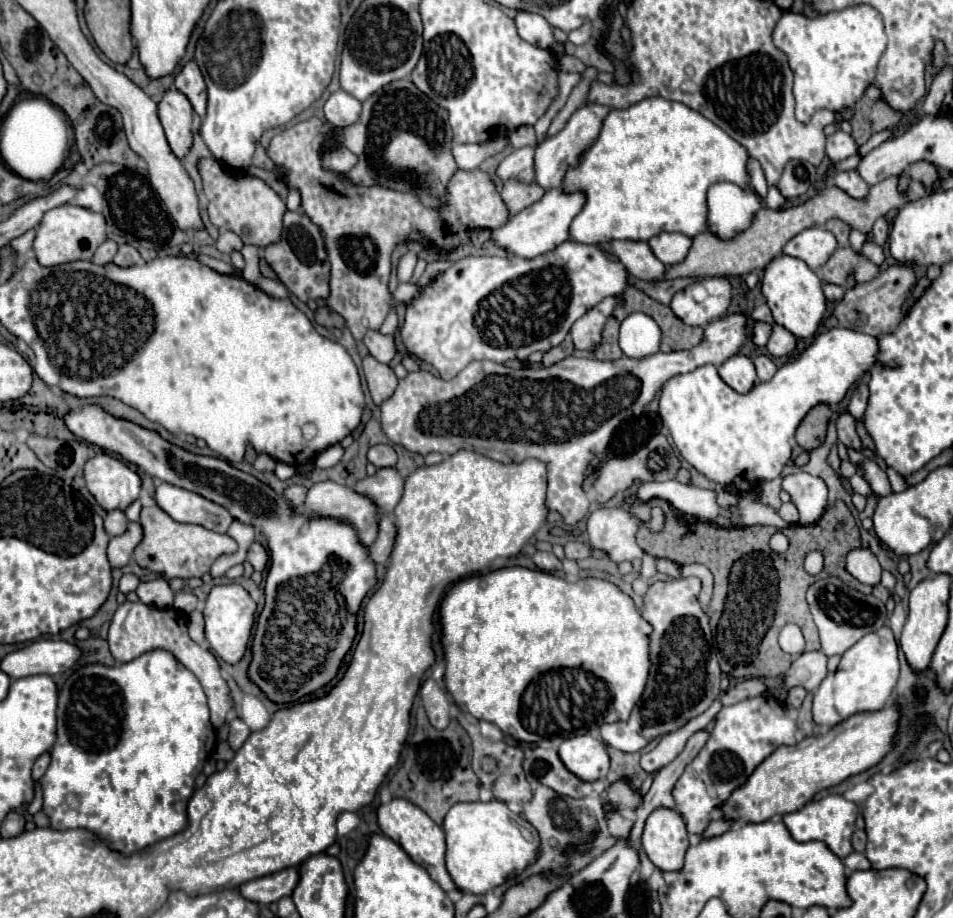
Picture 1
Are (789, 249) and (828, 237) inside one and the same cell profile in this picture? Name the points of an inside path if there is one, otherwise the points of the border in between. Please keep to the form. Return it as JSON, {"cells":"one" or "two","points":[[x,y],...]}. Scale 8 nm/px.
{"cells":"one","points":[[791,251],[821,248]]}

